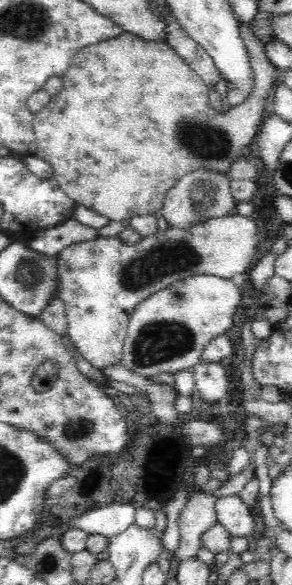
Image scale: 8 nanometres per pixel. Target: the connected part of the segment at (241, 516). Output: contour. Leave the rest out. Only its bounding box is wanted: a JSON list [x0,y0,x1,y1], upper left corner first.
[216,494,256,538]

